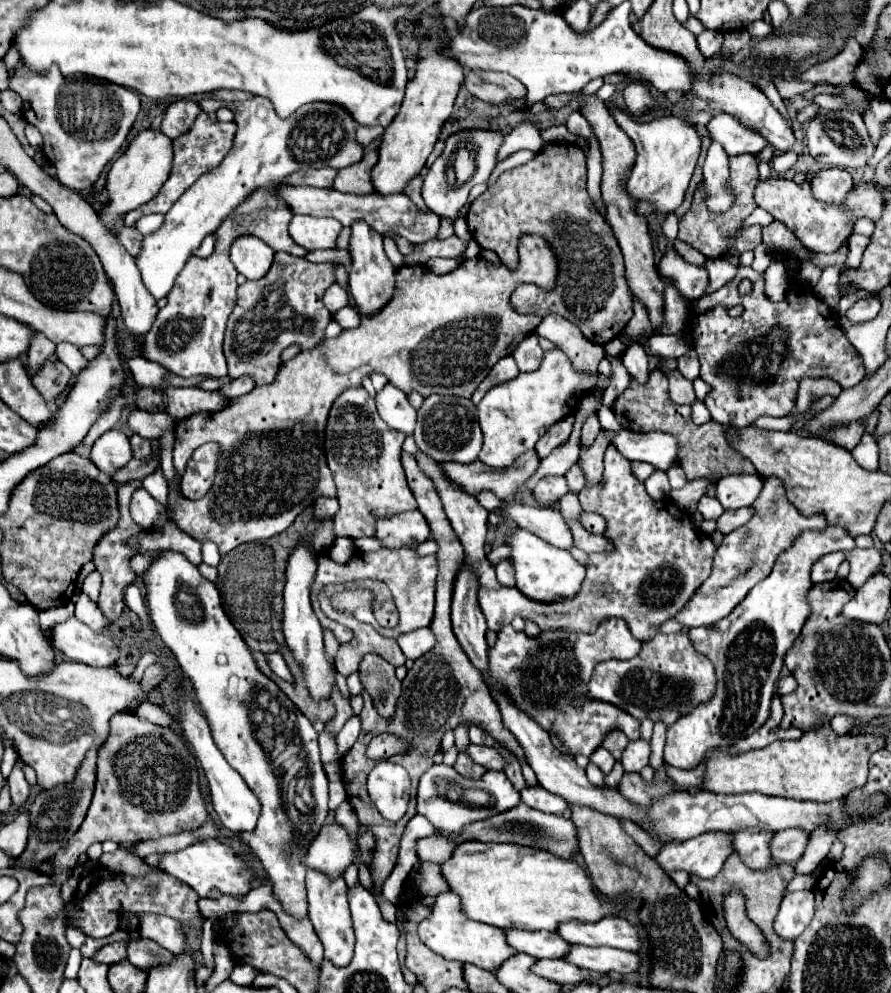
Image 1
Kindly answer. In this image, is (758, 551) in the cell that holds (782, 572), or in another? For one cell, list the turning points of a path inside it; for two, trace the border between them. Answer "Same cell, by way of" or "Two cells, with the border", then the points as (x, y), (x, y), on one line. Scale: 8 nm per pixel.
Two cells, with the border (738, 606), (746, 597), (746, 594), (760, 580), (768, 577), (778, 556), (789, 547), (792, 547), (793, 541), (796, 541), (802, 532), (818, 531)

